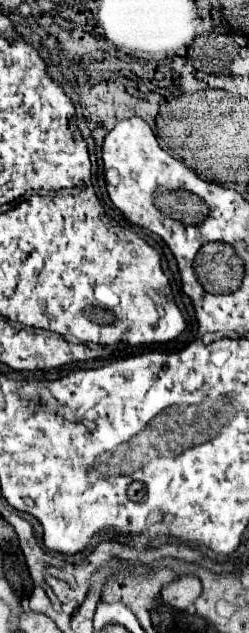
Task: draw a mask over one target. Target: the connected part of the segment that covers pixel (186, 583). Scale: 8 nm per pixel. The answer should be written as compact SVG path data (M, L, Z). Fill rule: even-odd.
M182 576L162 588L162 600L164 604L170 604L172 608L184 612L198 600L200 592L202 592L202 584L198 578Z

